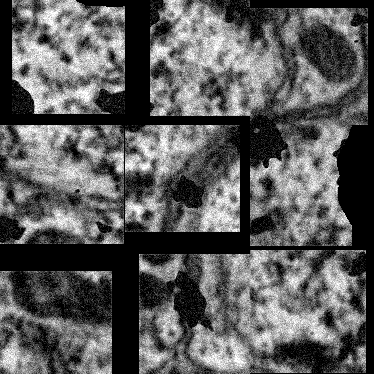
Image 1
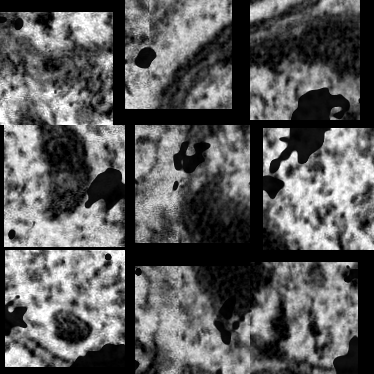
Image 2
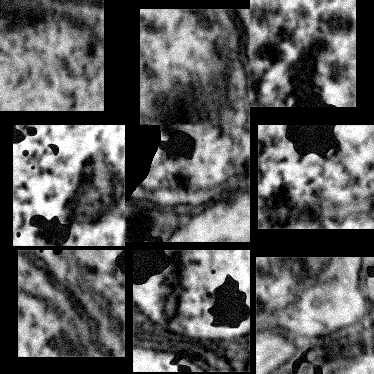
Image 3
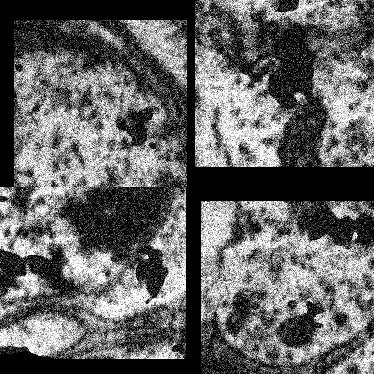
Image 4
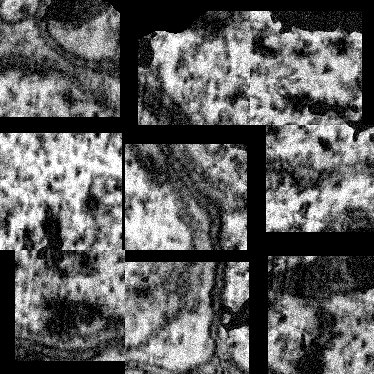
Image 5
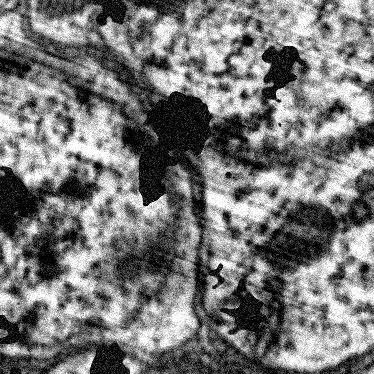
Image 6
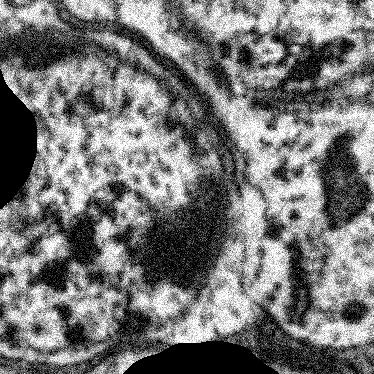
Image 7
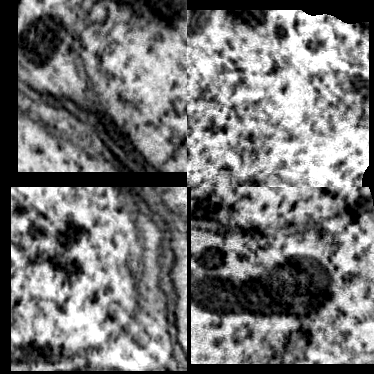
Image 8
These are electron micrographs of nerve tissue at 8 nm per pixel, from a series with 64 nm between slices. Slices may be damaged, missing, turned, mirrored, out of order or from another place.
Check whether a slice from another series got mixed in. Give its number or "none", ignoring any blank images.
none

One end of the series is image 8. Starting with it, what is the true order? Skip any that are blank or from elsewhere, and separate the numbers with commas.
8, 1, 5, 6, 3, 7, 4, 2

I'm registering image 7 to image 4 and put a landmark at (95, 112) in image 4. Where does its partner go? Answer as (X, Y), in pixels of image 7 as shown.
(123, 118)

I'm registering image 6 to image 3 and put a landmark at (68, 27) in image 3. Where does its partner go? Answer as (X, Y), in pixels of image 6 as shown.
(62, 70)

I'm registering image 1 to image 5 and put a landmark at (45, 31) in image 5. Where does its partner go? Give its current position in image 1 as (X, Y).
(355, 78)

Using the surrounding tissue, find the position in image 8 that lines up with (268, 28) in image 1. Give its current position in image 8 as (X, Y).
(113, 13)

